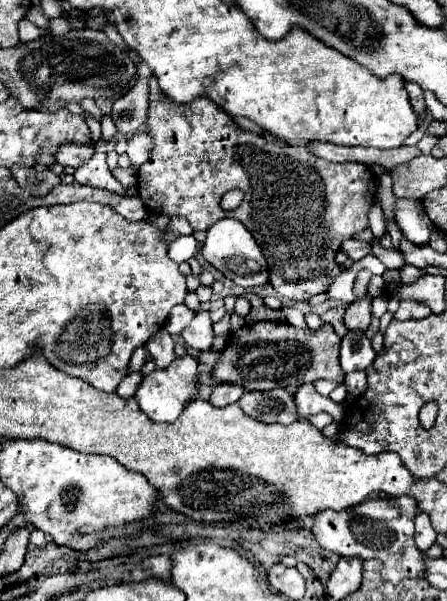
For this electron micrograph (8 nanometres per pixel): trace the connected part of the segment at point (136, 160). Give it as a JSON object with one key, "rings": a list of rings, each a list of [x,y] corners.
{"rings":[[[138,134],[128,142],[126,154],[128,154],[132,166],[140,168],[150,158],[150,150],[152,150],[152,138],[148,138],[146,134]]]}

